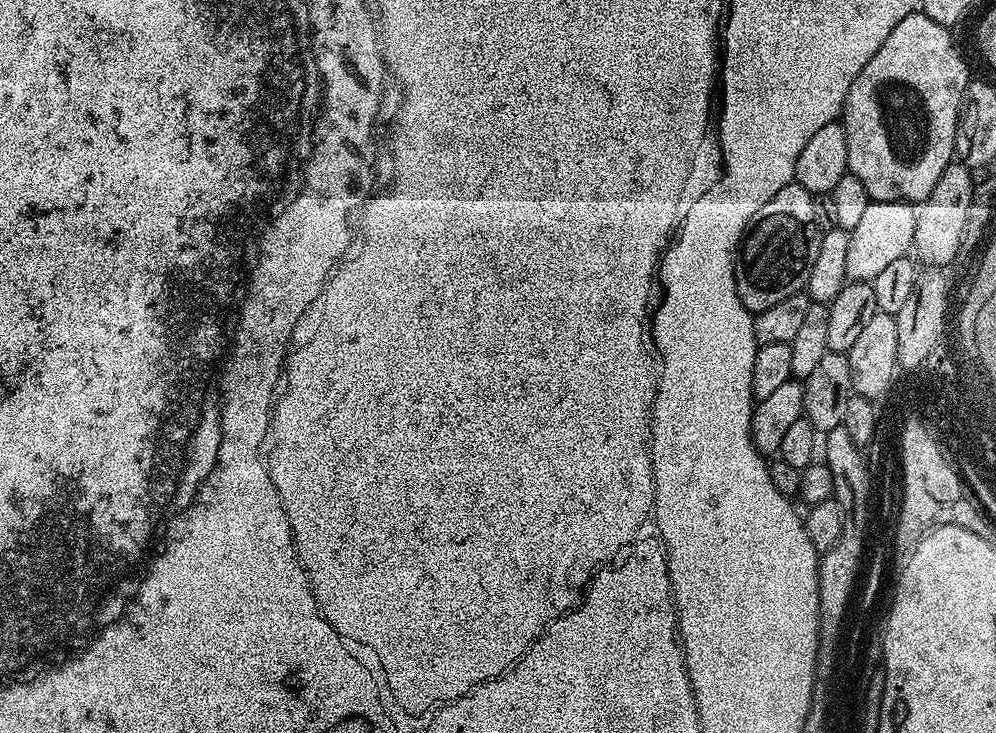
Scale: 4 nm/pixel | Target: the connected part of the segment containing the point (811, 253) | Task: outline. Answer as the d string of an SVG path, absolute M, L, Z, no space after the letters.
M798 183L787 184L758 210L756 221L745 232L743 240L738 245L736 262L736 289L738 298L755 314L762 310L770 310L770 306L778 306L782 298L790 298L790 294L803 292L807 289L810 270L814 270L814 262L818 258L821 231L817 227L817 212L813 193L807 192Z

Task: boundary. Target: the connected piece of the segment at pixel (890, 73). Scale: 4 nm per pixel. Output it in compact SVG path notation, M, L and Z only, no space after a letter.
M922 10L910 13L878 46L878 54L862 66L862 74L854 78L850 94L846 94L842 123L846 130L848 172L866 186L869 201L925 200L938 186L942 170L953 163L956 150L956 123L960 117L960 103L970 79L968 64L960 57L956 44L947 27Z

